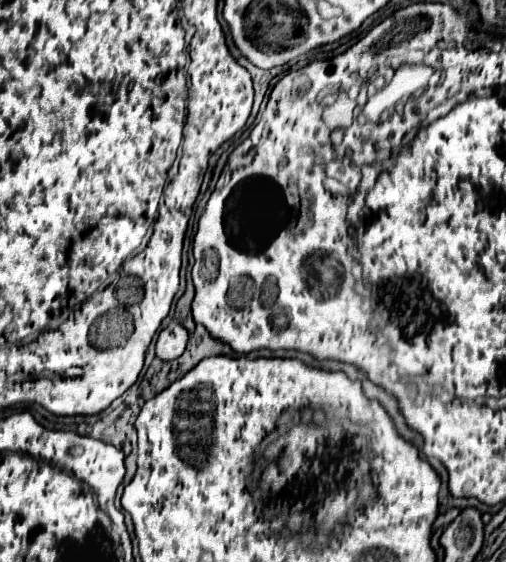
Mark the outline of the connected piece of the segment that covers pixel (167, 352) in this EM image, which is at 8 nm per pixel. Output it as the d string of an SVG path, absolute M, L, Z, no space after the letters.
M172 321L158 335L158 341L156 341L156 357L160 361L174 361L174 359L178 359L184 353L186 341L188 341L188 331L180 323Z

